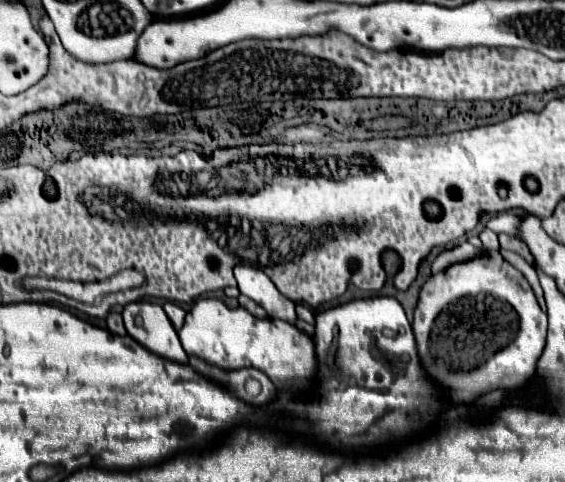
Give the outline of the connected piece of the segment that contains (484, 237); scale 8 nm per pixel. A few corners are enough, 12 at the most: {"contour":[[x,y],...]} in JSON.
{"contour":[[484,229],[479,238],[486,250],[500,250],[498,235]]}

